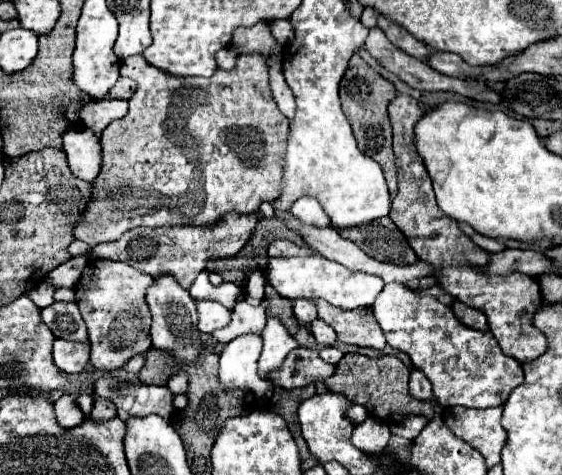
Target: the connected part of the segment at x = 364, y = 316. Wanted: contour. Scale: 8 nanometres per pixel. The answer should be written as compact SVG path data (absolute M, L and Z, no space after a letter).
M315 301L315 305L317 305L319 319L335 329L337 339L341 343L351 343L359 347L375 347L375 349L385 347L385 335L381 333L381 327L371 307L345 311L345 309L333 307L327 301Z

